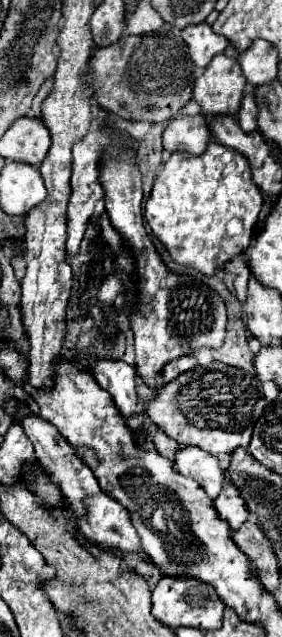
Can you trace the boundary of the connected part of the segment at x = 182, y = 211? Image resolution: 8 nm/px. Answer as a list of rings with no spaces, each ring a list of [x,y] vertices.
[[[210,143],[204,155],[198,157],[172,153],[156,175],[144,217],[152,235],[166,247],[174,263],[198,269],[202,275],[210,277],[232,257],[246,251],[260,209],[262,195],[252,181],[246,157],[230,153],[230,149],[220,143]]]

